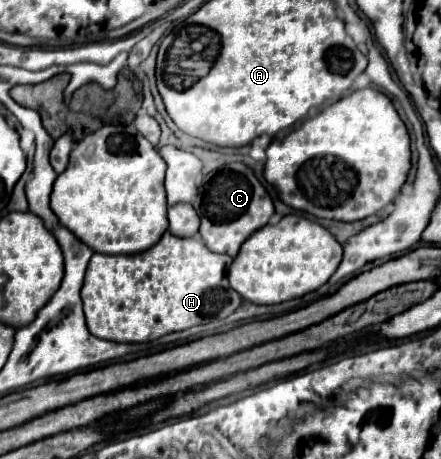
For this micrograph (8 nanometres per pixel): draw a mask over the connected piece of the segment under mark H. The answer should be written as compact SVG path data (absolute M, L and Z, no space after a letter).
M199 229L199 237L190 237L190 239L180 239L180 237L174 237L172 233L164 233L162 235L162 239L154 245L154 247L150 247L148 251L144 251L144 253L136 253L136 255L104 255L104 253L94 253L92 255L92 259L90 259L90 265L88 265L88 271L86 271L86 279L84 279L84 287L82 287L82 301L84 301L84 315L86 315L86 325L88 325L88 329L90 329L90 333L94 335L94 337L98 337L98 339L108 339L108 341L116 341L116 343L148 343L148 341L154 341L154 339L158 339L158 337L164 337L164 335L168 335L168 333L174 333L174 331L184 331L184 329L190 329L190 327L194 327L194 325L202 325L202 323L210 323L210 321L214 321L214 319L224 319L224 317L228 317L230 313L234 313L236 309L238 309L238 305L240 305L240 301L242 301L242 297L236 293L236 291L232 291L232 289L228 289L228 267L230 267L230 263L232 263L234 259L232 257L228 257L228 255L218 255L218 253L214 253L212 249L208 249L206 247L206 243L204 243L204 239L202 239L202 235L200 235Z

